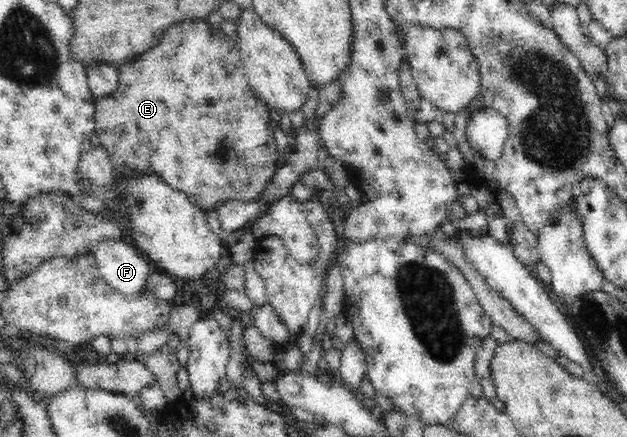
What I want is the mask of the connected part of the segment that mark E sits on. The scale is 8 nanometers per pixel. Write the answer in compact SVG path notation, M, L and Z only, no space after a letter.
M185 20L184 23L172 24L172 27L166 30L162 39L155 46L136 57L132 57L132 59L122 61L117 66L117 70L116 89L110 95L95 100L95 134L101 145L107 150L116 171L151 172L152 175L158 175L170 187L188 196L190 202L204 213L210 210L216 211L216 207L222 206L223 203L250 203L260 199L264 191L267 190L267 185L274 177L274 173L278 171L282 159L278 152L276 153L276 145L274 145L275 124L270 118L270 110L264 102L256 97L254 90L250 87L235 40L228 39L219 29L214 29L207 20Z

